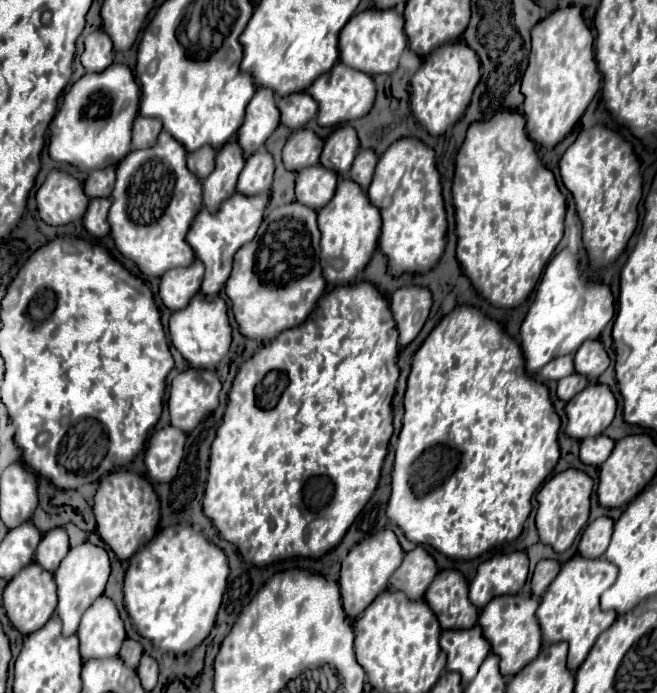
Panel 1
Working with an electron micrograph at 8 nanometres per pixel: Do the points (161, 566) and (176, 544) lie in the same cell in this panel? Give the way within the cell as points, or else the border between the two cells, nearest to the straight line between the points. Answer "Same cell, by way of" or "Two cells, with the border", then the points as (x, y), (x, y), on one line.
Same cell, by way of (169, 556)

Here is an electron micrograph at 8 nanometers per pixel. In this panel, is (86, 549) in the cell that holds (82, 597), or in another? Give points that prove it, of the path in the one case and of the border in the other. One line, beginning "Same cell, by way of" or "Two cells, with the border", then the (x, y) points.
Same cell, by way of (80, 573)

